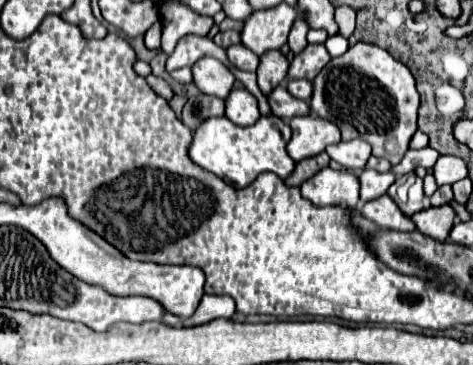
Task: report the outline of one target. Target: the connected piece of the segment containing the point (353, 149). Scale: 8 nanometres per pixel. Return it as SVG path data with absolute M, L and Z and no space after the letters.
M350 140L350 142L338 142L326 148L328 156L332 160L336 160L340 166L348 168L348 170L356 170L356 168L364 168L368 156L370 156L370 146L364 140Z

